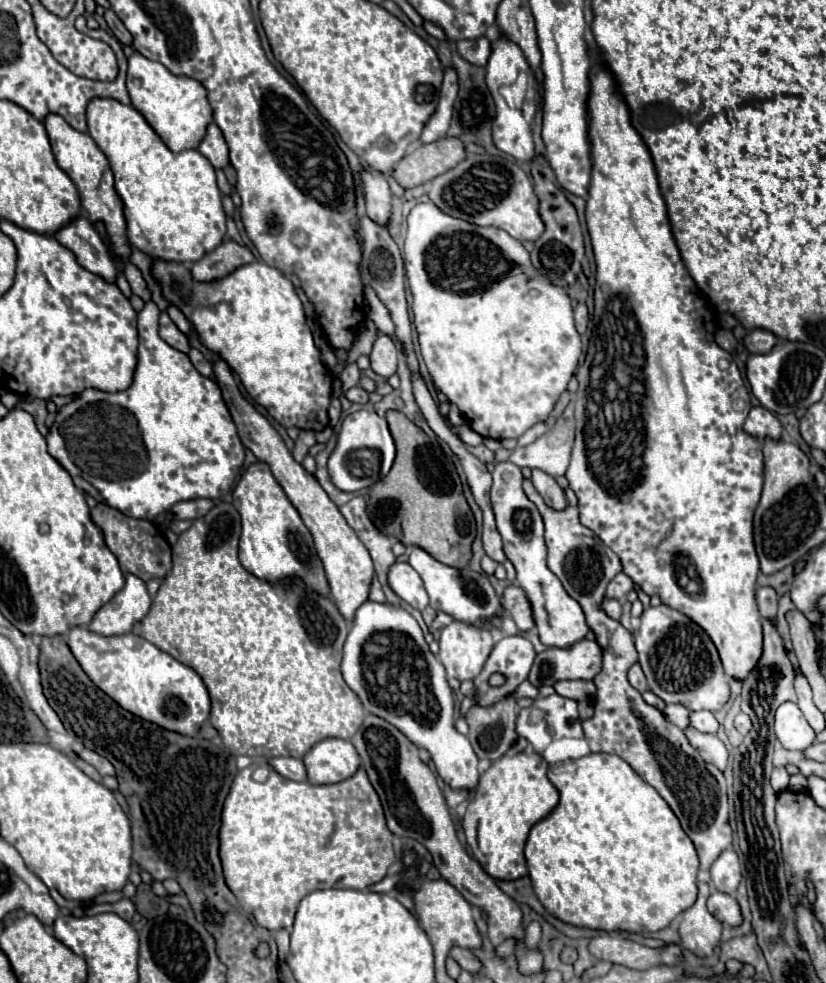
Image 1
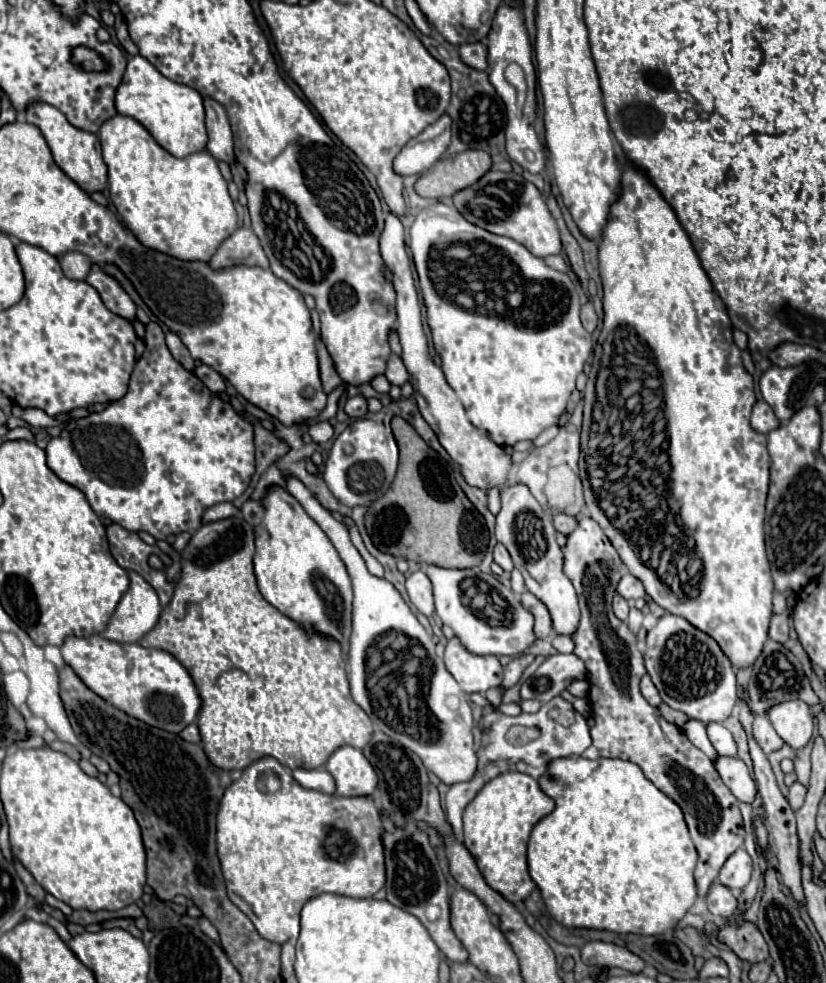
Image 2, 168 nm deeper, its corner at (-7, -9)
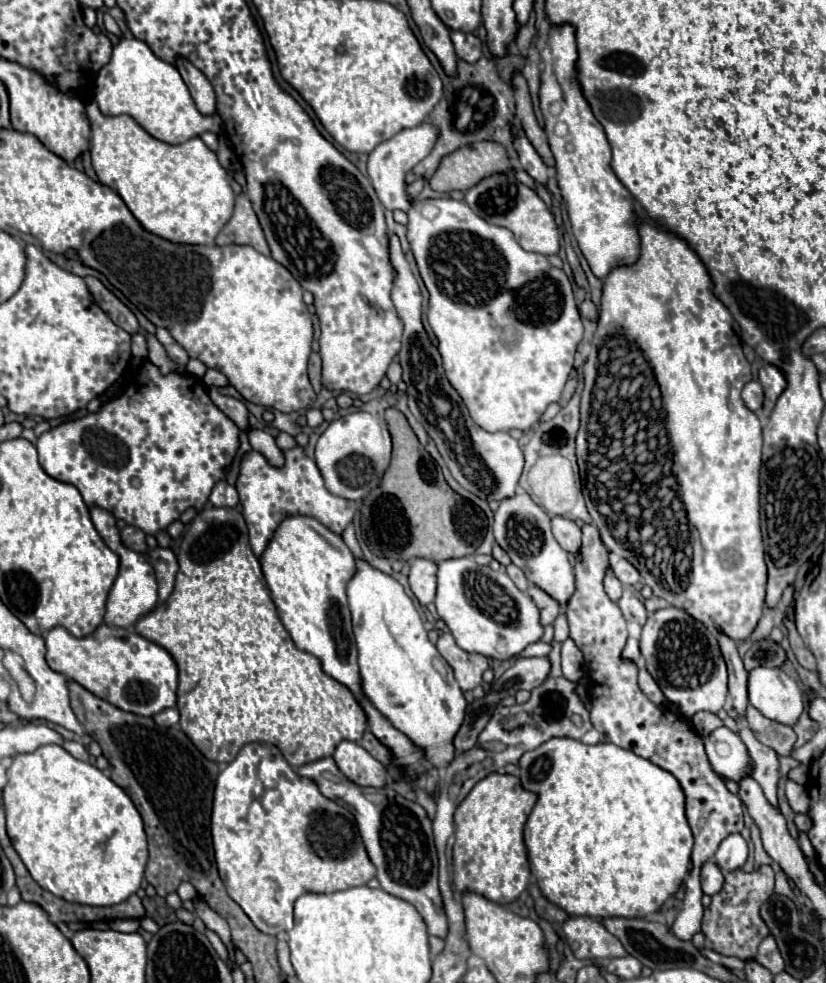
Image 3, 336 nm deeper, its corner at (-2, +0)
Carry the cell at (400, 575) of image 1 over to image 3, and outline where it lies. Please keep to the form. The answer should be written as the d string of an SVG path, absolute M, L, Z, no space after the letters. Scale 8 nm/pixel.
M414 559L410 569L410 589L420 601L420 605L428 605L436 597L436 563L430 559Z

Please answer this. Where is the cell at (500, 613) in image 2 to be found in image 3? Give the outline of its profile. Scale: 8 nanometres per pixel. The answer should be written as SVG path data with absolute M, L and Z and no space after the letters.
M472 557L446 559L438 563L438 593L434 605L438 615L450 627L456 643L468 653L510 661L544 635L540 611L532 603L532 597L522 593L506 571L482 567Z

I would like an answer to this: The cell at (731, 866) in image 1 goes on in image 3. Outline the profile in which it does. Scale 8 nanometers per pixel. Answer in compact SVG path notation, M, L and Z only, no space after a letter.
M732 833L720 843L714 861L722 871L734 871L746 863L746 857L748 857L748 843L740 833Z

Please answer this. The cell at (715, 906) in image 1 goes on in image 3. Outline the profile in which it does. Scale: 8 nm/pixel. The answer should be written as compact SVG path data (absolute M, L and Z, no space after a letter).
M712 859L708 863L704 863L700 875L702 875L702 891L708 893L708 895L718 893L720 887L724 885L724 875L722 875L720 867Z

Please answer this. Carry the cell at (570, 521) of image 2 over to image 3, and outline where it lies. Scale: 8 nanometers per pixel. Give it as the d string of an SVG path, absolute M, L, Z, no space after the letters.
M554 517L552 519L552 533L556 537L556 541L562 545L562 549L566 549L572 555L580 553L580 527L564 517Z

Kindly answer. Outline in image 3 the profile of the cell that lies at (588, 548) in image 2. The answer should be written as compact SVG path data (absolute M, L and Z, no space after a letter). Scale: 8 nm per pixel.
M594 525L582 527L582 551L576 557L576 593L568 603L568 623L570 623L570 637L576 641L578 649L584 655L584 669L592 681L592 725L602 735L604 743L614 743L622 749L630 749L636 755L652 761L654 765L670 771L682 785L686 793L686 815L690 829L694 833L694 849L692 849L692 863L694 869L686 877L686 897L684 907L680 909L672 933L682 939L690 941L702 923L702 889L700 889L700 867L704 861L712 859L720 841L732 833L742 831L742 801L738 795L732 795L724 781L712 771L704 741L698 731L690 725L690 721L678 713L662 709L654 705L638 687L636 675L638 669L632 661L624 661L620 657L626 645L626 619L618 605L608 599L602 579L608 569L608 551L600 539L600 533Z

